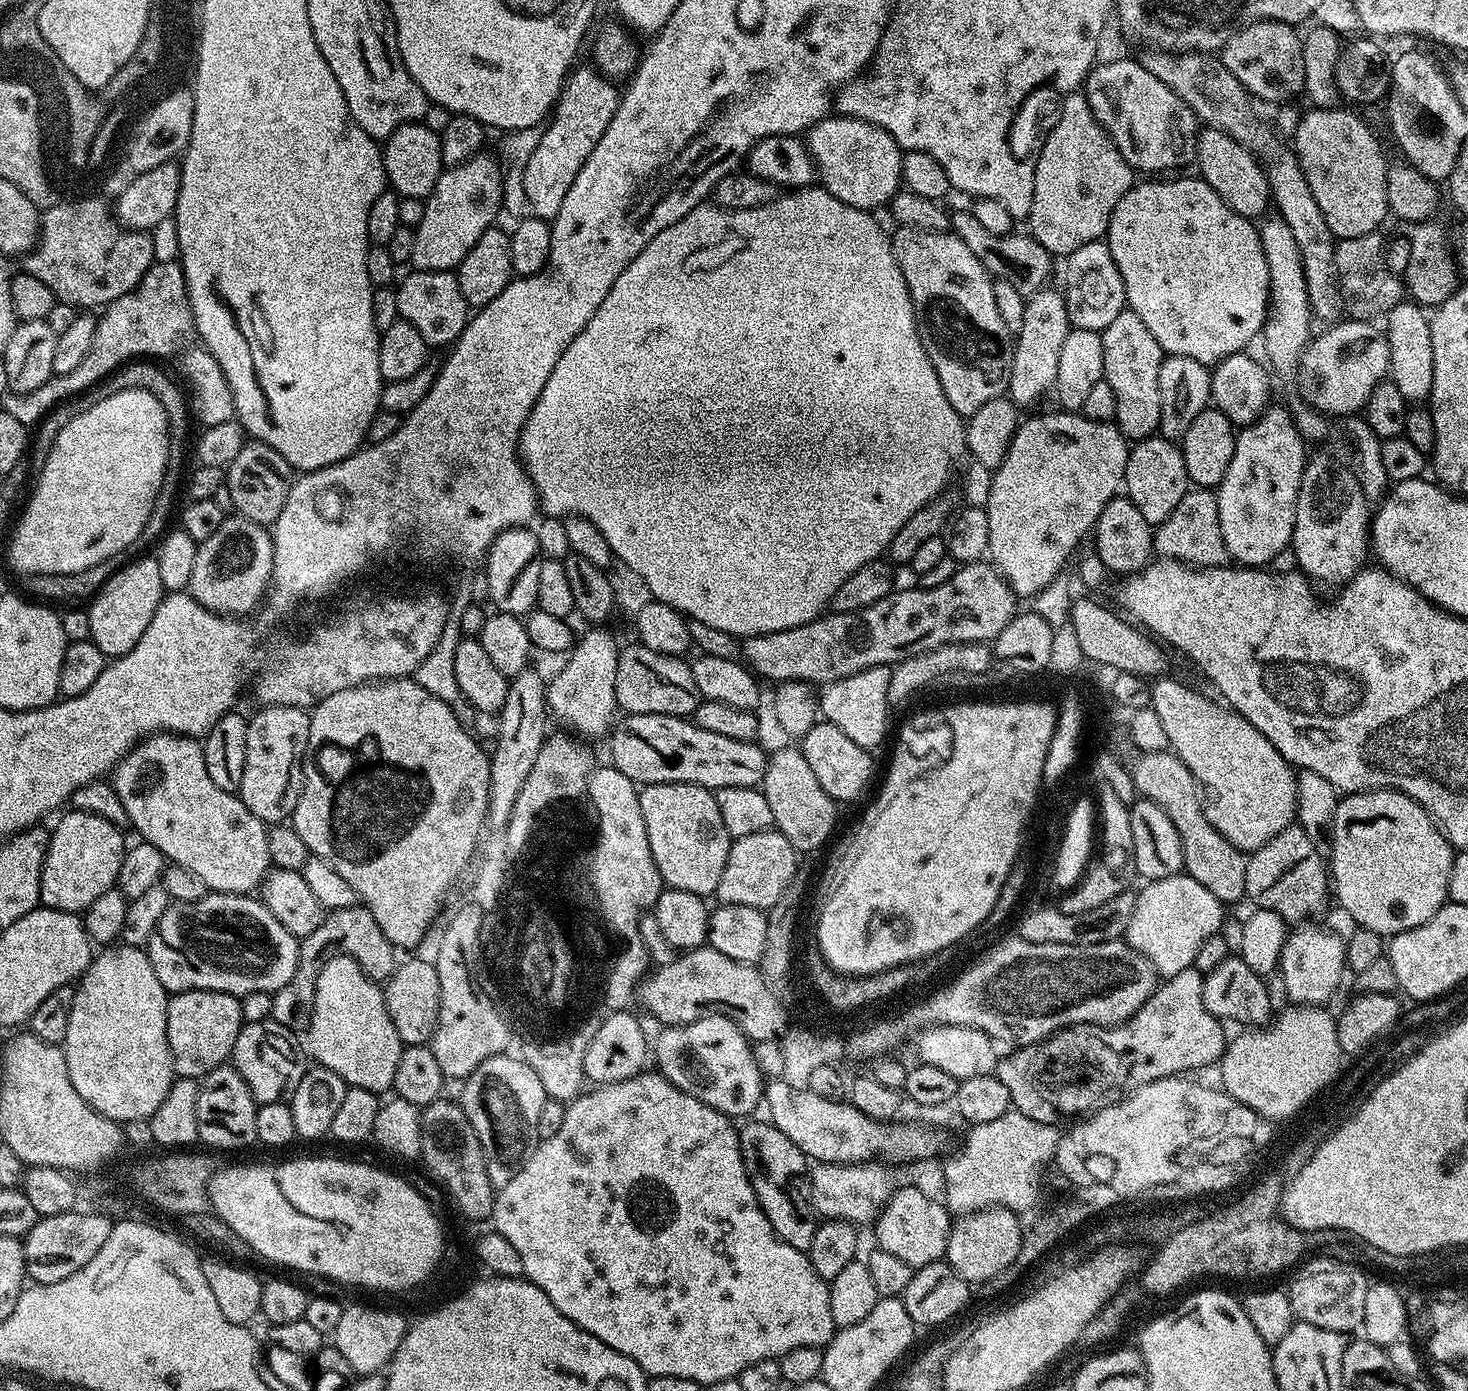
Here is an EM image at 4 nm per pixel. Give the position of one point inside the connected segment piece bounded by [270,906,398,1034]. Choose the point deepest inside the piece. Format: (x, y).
(352, 932)

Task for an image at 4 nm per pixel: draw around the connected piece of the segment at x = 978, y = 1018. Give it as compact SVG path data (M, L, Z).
M1012 934L1009 940L1000 940L990 945L988 952L982 953L969 968L962 969L929 1000L922 1001L917 1008L910 1009L897 1020L880 1020L870 1025L852 1041L849 1039L846 1047L852 1056L880 1058L891 1053L891 1048L898 1047L908 1035L911 1037L917 1030L937 1024L977 1028L991 1036L993 1041L1009 1040L1012 1046L1038 1044L1071 1024L1097 1024L1103 1028L1125 1024L1153 996L1157 987L1156 967L1123 939L1098 942L1098 946L1066 946L1026 942L1019 935Z

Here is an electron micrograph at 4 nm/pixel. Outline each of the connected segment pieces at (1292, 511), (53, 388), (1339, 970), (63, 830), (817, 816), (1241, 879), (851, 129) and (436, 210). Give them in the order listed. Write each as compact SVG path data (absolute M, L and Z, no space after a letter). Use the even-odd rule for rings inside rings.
M1269 407L1258 420L1243 425L1236 433L1234 458L1226 466L1226 474L1215 489L1218 504L1218 522L1221 524L1222 539L1229 557L1240 566L1268 566L1268 563L1287 549L1292 543L1292 531L1296 521L1296 503L1298 490L1304 477L1304 456L1306 441L1292 420L1292 413L1287 407Z
M157 259L141 276L140 281L132 290L122 294L117 300L111 301L99 313L90 348L86 351L85 357L78 363L78 366L74 367L74 370L60 375L53 374L46 382L42 382L42 386L38 386L38 390L28 392L25 396L9 391L3 397L3 400L5 400L2 404L2 411L10 414L10 418L18 418L18 422L22 422L26 426L39 425L40 421L56 405L63 404L64 401L71 400L87 392L88 389L96 387L97 384L107 380L116 369L123 368L125 364L135 361L137 358L160 358L156 356L170 355L176 347L179 349L185 343L183 340L188 335L191 337L193 332L192 307L186 290L184 271L180 269L179 263L175 259Z
M1304 922L1293 927L1284 939L1278 977L1284 983L1284 992L1296 1006L1324 1006L1336 992L1340 979L1346 976L1344 958L1345 937L1335 936L1328 928L1316 922Z
M68 810L68 813L57 822L56 829L51 829L48 837L48 849L40 879L40 904L59 912L80 914L94 902L94 898L102 898L102 894L106 894L106 890L110 890L116 884L124 861L126 843L124 844L124 836L120 832L123 831L106 818Z
M799 747L780 748L769 755L762 791L766 802L770 802L775 831L783 834L797 853L812 852L831 838L836 828L837 801L832 800L826 790L822 790L822 785L810 770Z
M1146 752L1141 755L1135 768L1131 769L1132 781L1137 793L1143 799L1154 802L1170 814L1170 822L1174 822L1174 830L1178 830L1178 838L1182 842L1184 855L1183 871L1194 878L1194 882L1202 882L1214 898L1218 898L1225 906L1236 904L1245 899L1246 866L1245 853L1239 852L1210 822L1204 813L1202 789L1192 777L1192 771L1182 763L1175 752Z
M829 114L818 121L813 128L808 129L806 143L808 153L812 155L812 160L816 164L819 183L830 194L834 194L834 198L838 198L838 202L842 202L844 207L876 210L872 208L880 208L883 204L884 207L891 205L892 199L895 198L897 192L901 191L900 175L904 152L898 146L898 142L894 142L894 138L886 134L886 130L865 120L855 120L853 116Z
M485 154L472 156L464 164L441 172L434 190L424 200L424 213L422 222L414 229L416 241L414 254L410 261L411 267L418 272L452 272L460 267L462 258L478 242L478 238L487 228L497 223L496 215L501 215L504 198L505 181L502 179L501 165L496 165Z

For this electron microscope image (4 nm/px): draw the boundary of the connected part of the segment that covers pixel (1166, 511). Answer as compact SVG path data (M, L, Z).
M1159 434L1135 441L1128 449L1122 488L1148 524L1157 526L1163 523L1190 489L1181 445Z

